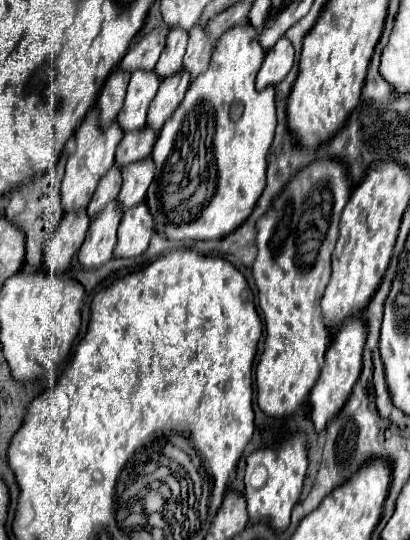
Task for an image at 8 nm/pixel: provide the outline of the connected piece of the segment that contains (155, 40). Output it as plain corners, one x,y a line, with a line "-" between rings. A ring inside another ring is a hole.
160,26
160,28
154,28
152,32
148,32
148,34
144,34
124,56
122,68
128,70
128,72
154,70
158,56
164,48
164,42
166,42
166,32
168,32
168,28

